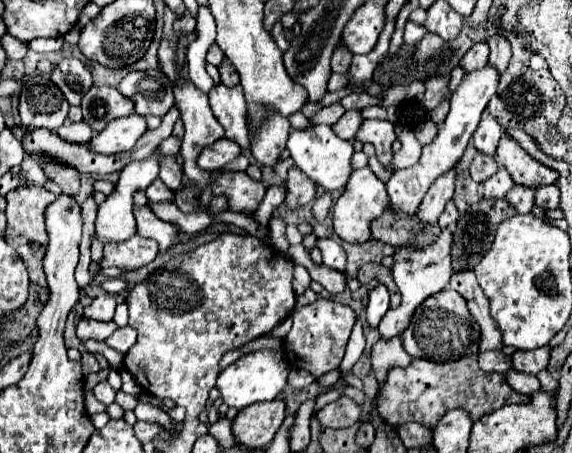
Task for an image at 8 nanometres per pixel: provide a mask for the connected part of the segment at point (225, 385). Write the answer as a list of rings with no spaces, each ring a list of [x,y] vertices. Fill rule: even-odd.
[[[258,350],[258,352],[244,354],[234,364],[230,364],[226,370],[220,372],[220,376],[218,376],[220,398],[226,406],[236,408],[236,410],[242,410],[254,402],[276,400],[286,386],[288,370],[290,370],[290,364],[288,364],[288,358],[284,356],[284,352]]]

